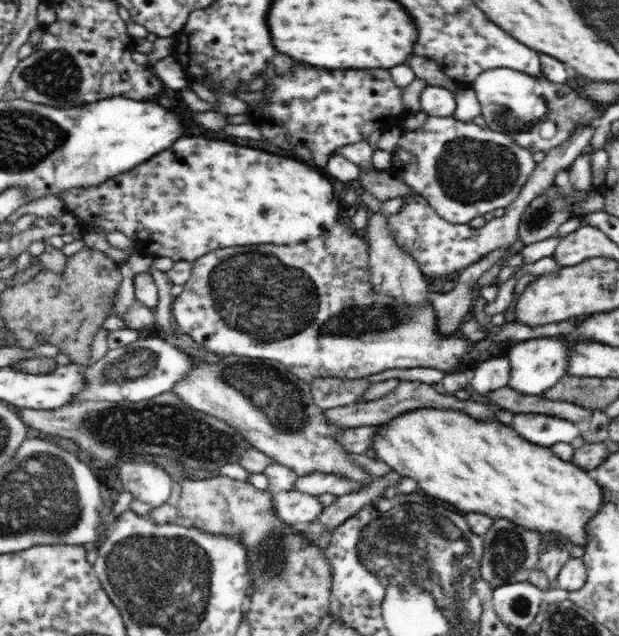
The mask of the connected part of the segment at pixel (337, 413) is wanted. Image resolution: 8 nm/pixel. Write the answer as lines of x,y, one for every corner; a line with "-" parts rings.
401,381
392,392
389,392
386,396
382,396
382,398
354,402
348,406
338,406
338,408
324,409
324,415
326,415
326,421
330,425
338,425
343,429
350,429
384,424
384,422
390,422
392,418
396,418
400,414
406,414
410,410
418,410
426,406
430,406
436,410
463,410
470,418
475,418
478,422
486,422
488,418
497,420
496,411
492,407
472,400
462,401
456,395
442,395
434,389
433,385
420,381

